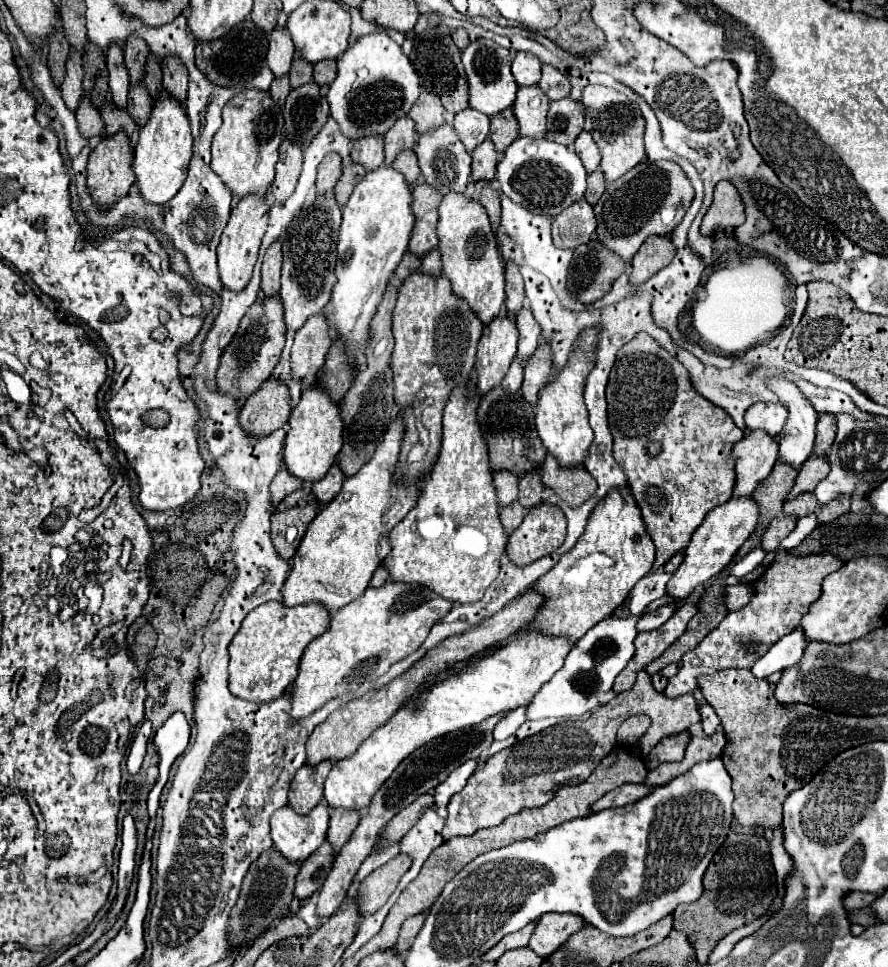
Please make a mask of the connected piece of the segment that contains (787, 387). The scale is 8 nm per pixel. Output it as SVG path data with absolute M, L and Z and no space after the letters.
M784 377L768 379L768 387L778 393L780 401L788 405L788 425L780 435L780 461L792 469L800 469L804 461L812 455L814 447L814 429L816 429L816 411L800 395L800 391L786 381Z

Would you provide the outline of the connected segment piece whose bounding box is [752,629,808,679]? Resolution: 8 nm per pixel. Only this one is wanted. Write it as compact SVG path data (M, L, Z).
M796 629L790 635L786 635L784 639L778 639L766 655L762 655L754 667L752 673L758 679L766 679L768 675L776 673L776 671L784 671L786 667L792 667L796 661L800 661L804 647L808 641L804 641L804 635Z

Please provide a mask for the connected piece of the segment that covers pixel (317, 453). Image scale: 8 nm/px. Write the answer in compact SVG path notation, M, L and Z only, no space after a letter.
M308 387L302 393L298 407L290 413L288 425L290 431L286 433L284 459L282 459L286 471L300 481L308 481L308 483L320 481L326 475L326 471L332 467L336 453L340 451L342 445L342 419L338 407L332 405L328 397L324 397L324 393L316 393L316 389Z

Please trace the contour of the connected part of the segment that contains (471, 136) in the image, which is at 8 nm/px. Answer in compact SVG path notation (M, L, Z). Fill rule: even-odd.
M470 107L454 117L454 131L468 149L468 153L472 153L476 145L480 145L480 141L488 137L488 127L490 127L490 119Z

